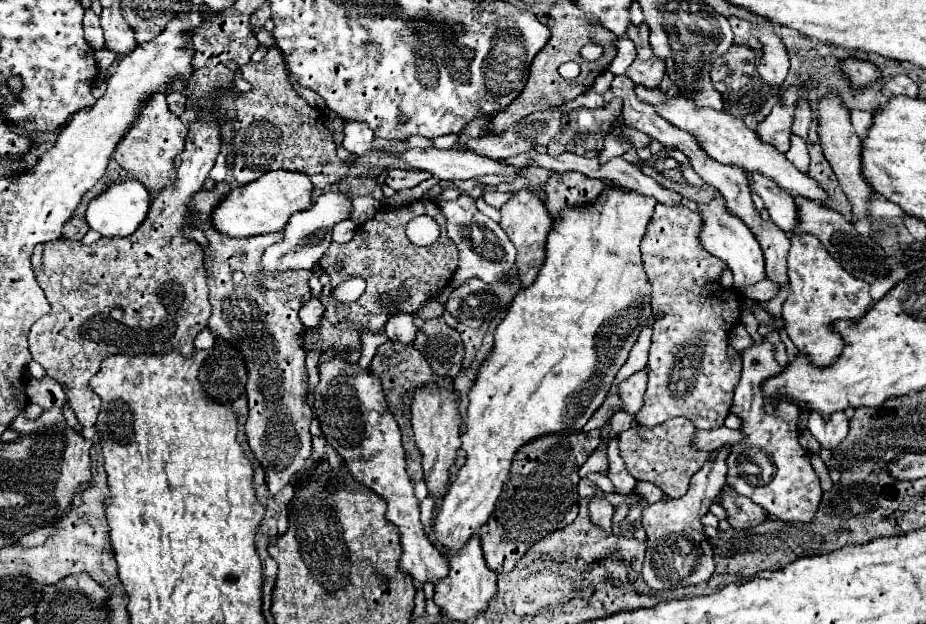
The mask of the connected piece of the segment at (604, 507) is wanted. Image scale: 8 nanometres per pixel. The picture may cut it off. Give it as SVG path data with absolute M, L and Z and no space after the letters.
M593 486L593 488L595 488L595 494L589 500L591 522L611 534L613 532L613 506L607 502L607 498L599 486Z

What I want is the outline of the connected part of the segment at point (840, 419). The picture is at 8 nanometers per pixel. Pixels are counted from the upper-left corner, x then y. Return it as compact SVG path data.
M837 412L829 422L825 422L819 414L811 414L807 428L823 448L835 450L849 434L849 418L843 412Z

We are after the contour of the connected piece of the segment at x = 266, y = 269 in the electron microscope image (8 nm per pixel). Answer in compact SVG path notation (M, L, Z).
M331 190L321 194L311 208L295 212L293 218L289 218L287 226L283 228L283 240L269 246L261 256L261 274L273 274L273 272L287 272L287 270L311 270L321 254L331 244L331 228L351 216L351 200L347 194L339 190Z

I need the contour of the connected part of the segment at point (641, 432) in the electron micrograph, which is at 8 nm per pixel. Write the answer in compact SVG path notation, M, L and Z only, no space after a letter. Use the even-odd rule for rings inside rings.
M673 418L655 428L633 426L627 432L619 434L619 450L621 458L627 466L627 472L635 480L649 480L659 486L669 498L683 496L689 487L691 476L713 456L713 452L705 452L693 446L695 426L687 418Z

